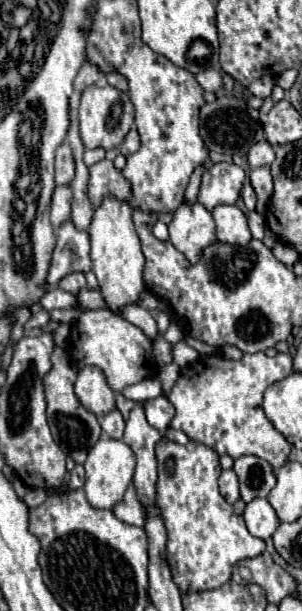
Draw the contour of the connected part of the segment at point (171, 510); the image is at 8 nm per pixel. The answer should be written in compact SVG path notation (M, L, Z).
M161 438L155 450L159 462L157 504L169 536L167 560L173 580L183 594L219 588L231 578L231 570L239 560L263 554L265 542L249 534L245 520L235 516L233 506L229 506L219 494L217 478L221 466L217 452L197 442L181 446L167 438Z

